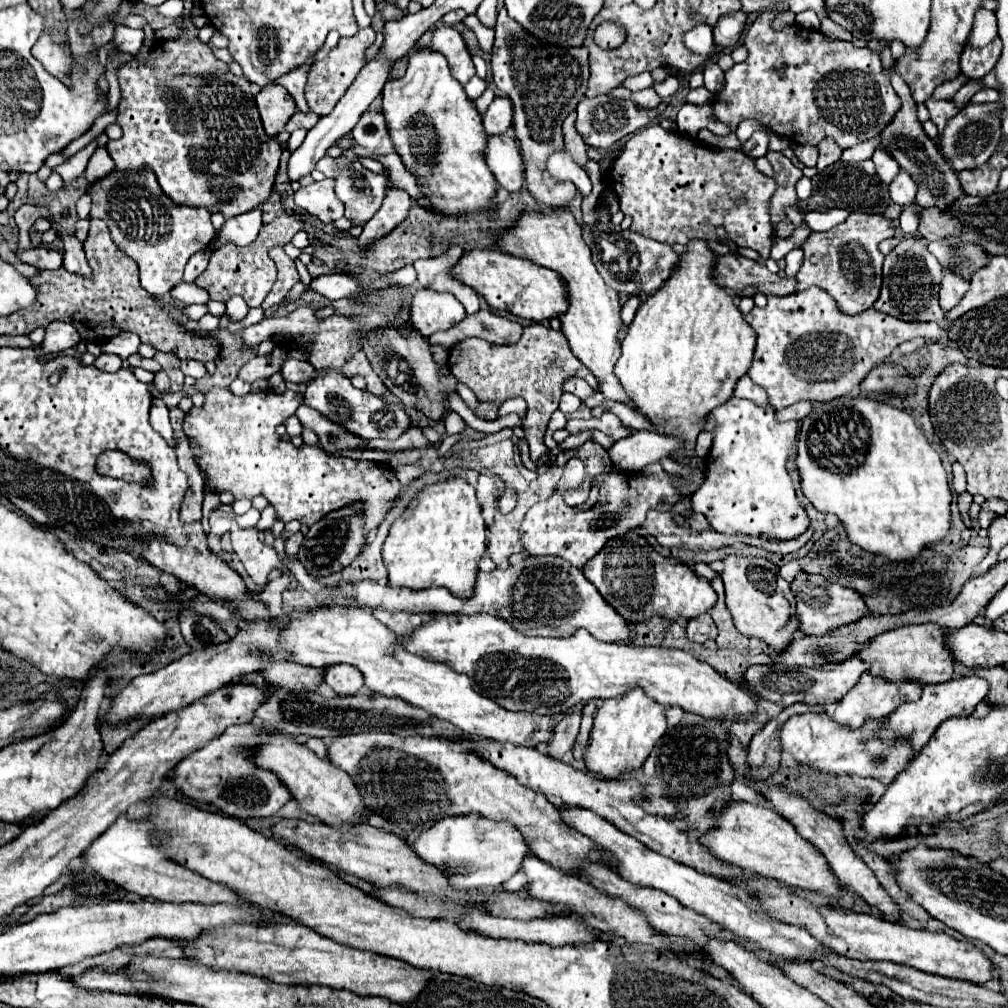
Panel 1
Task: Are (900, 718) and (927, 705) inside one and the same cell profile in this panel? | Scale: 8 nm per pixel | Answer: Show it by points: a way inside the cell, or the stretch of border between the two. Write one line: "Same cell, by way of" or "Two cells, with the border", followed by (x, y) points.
Same cell, by way of (914, 715)

